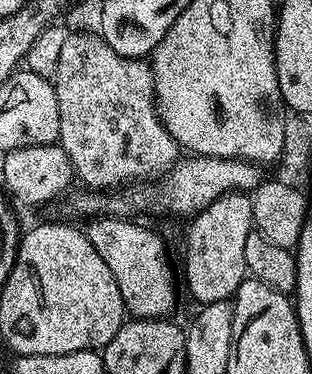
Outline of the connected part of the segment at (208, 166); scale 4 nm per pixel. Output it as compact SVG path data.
M185 155L177 159L176 163L168 169L163 177L164 184L157 188L144 186L141 192L132 196L132 204L136 208L153 208L156 212L169 212L172 216L185 216L191 218L197 212L203 212L210 202L225 196L227 192L247 192L260 185L262 179L261 169L250 160L231 160L217 156Z

